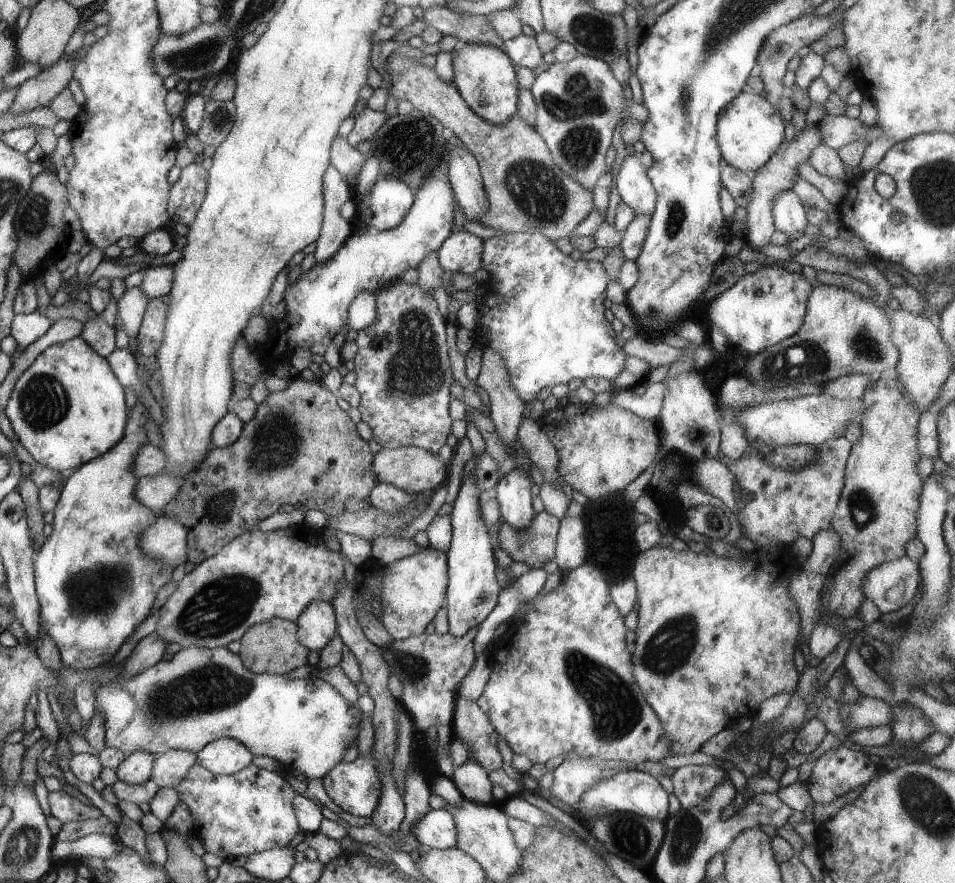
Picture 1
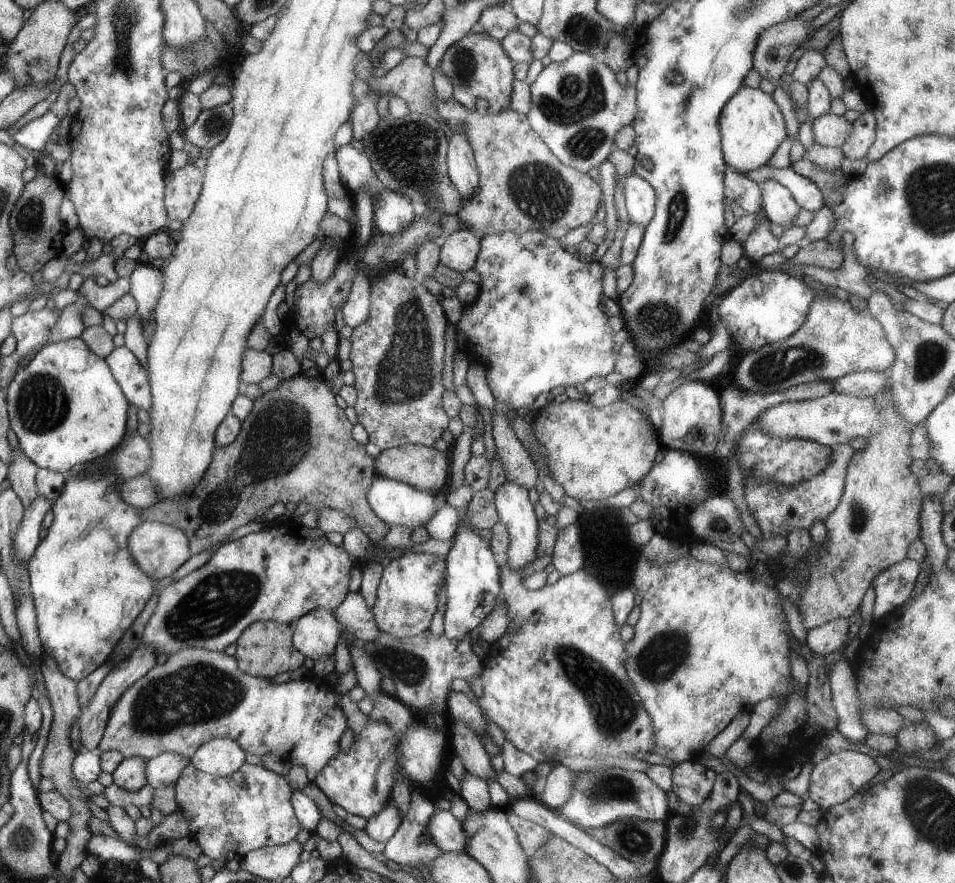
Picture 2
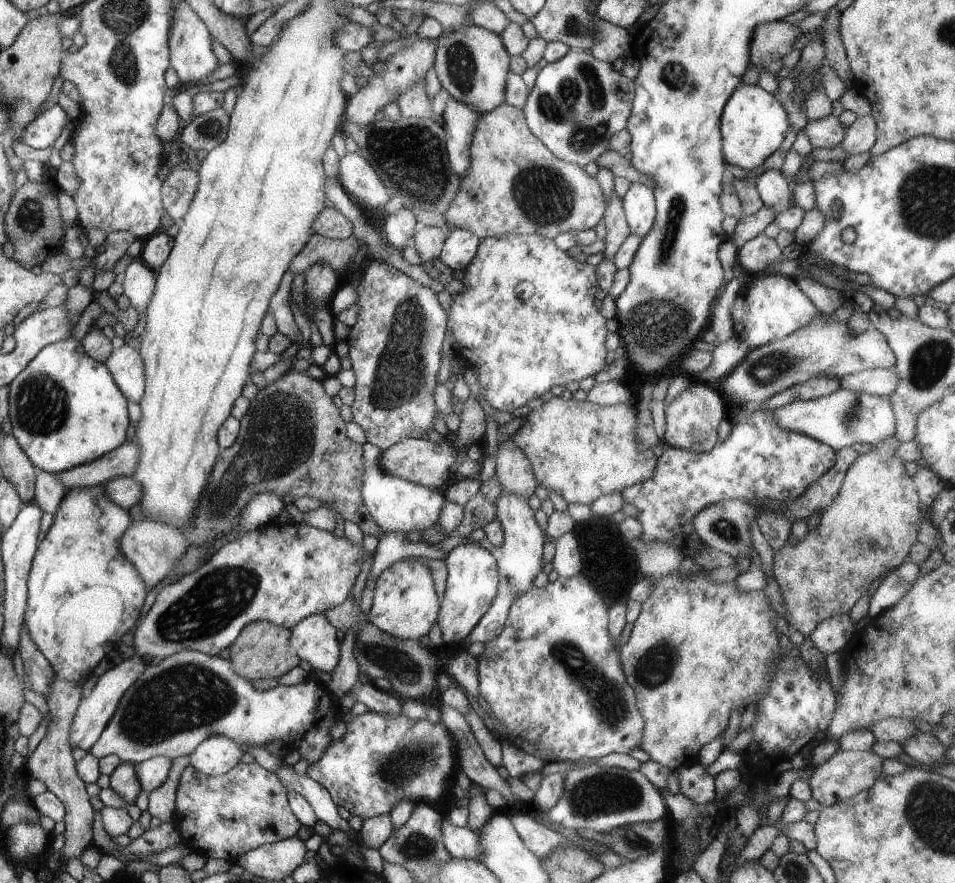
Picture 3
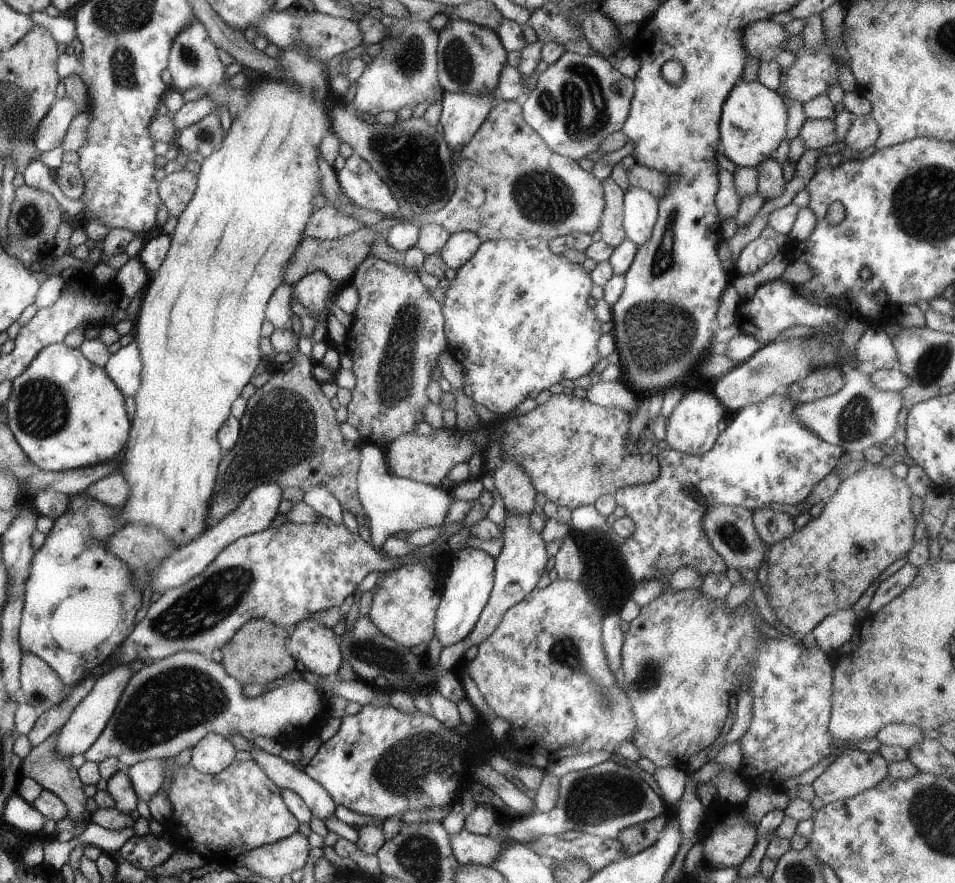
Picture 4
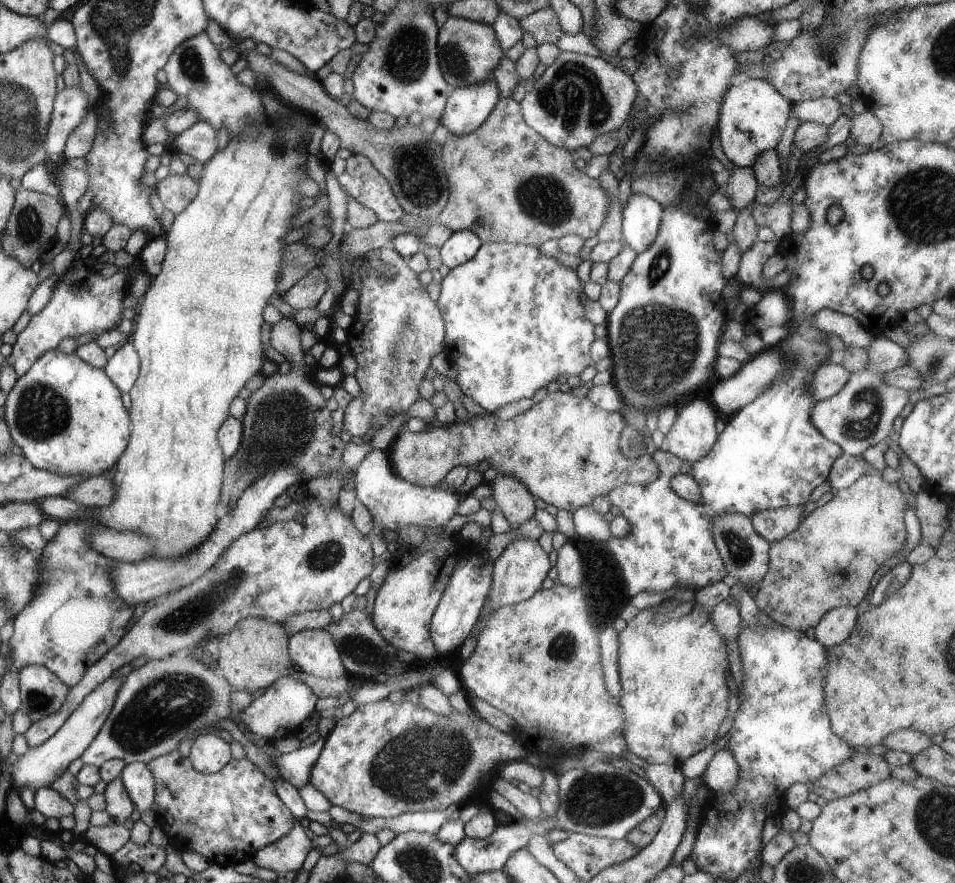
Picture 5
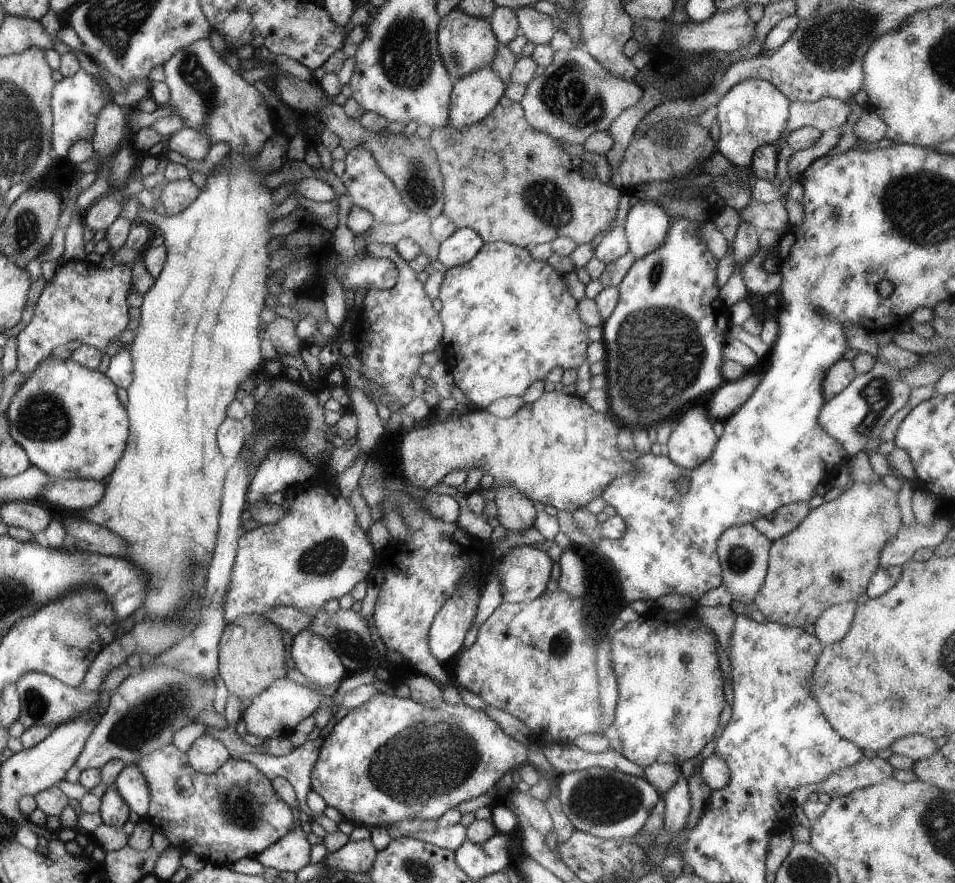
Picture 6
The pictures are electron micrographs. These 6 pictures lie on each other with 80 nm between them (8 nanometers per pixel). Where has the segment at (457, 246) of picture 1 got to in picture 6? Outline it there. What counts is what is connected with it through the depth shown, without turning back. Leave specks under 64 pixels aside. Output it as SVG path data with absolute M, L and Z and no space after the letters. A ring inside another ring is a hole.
M464 227L456 229L439 246L438 259L447 269L470 262L485 242L474 230Z

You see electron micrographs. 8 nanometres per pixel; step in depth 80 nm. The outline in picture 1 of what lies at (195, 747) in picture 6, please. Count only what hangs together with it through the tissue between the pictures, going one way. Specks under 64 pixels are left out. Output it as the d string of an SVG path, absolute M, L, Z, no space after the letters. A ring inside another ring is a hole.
M221 738L197 752L198 764L215 775L233 775L252 765L253 752L239 740Z

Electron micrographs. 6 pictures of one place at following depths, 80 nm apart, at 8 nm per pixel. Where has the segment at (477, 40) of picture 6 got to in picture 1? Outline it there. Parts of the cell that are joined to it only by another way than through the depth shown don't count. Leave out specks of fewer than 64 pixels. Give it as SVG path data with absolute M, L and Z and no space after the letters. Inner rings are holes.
M474 43L460 44L454 50L453 83L466 104L480 118L495 125L503 125L517 114L520 88L510 57L502 49Z

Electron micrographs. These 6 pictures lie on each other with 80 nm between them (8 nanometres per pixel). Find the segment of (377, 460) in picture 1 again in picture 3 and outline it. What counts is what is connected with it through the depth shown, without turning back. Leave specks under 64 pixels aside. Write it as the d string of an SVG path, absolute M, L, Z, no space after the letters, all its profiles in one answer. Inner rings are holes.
M407 438L382 451L379 464L388 475L438 491L450 478L457 460L457 450L445 441L435 444L428 439Z

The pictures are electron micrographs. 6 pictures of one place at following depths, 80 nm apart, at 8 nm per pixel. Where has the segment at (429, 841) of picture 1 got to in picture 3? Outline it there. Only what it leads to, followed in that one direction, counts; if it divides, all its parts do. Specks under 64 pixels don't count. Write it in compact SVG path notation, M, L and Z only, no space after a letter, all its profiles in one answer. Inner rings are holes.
M447 815L441 820L442 842L452 857L476 859L481 857L481 847L477 832L468 827L459 827L450 821Z

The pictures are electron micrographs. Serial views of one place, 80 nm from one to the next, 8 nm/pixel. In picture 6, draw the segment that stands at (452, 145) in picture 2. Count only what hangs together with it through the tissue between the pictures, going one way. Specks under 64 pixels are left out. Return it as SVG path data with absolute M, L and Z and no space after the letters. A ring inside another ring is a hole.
M490 65L454 81L450 95L449 124L462 129L484 120L504 96L505 82Z

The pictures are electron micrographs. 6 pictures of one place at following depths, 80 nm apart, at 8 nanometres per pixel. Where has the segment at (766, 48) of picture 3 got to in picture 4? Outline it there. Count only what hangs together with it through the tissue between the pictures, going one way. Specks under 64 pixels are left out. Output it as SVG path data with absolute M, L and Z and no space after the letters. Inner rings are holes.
M760 19L744 29L744 48L748 55L759 58L761 62L776 61L776 56L785 50L785 43L790 36L784 25Z

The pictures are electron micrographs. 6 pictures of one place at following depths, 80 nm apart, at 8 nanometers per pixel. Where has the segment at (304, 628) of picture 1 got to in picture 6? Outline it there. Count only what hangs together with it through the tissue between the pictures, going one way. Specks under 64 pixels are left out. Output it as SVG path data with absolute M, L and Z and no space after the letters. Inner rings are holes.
M308 629L293 636L290 656L295 668L318 686L340 683L350 675L326 639Z

